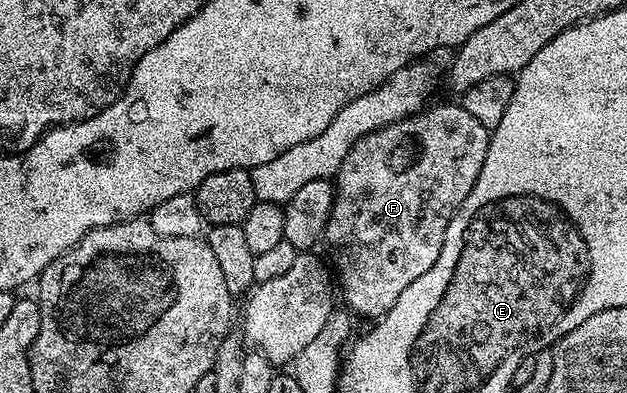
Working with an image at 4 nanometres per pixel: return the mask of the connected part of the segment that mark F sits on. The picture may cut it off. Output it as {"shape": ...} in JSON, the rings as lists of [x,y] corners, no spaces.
{"shape":[[[461,104],[433,106],[357,140],[333,176],[335,199],[327,221],[325,242],[331,245],[337,286],[343,289],[346,309],[352,315],[360,314],[370,320],[382,318],[417,276],[429,272],[429,268],[437,264],[445,240],[445,228],[449,228],[449,220],[465,196],[473,192],[477,176],[481,176],[485,152],[489,152],[491,131],[474,116],[469,116]]]}

